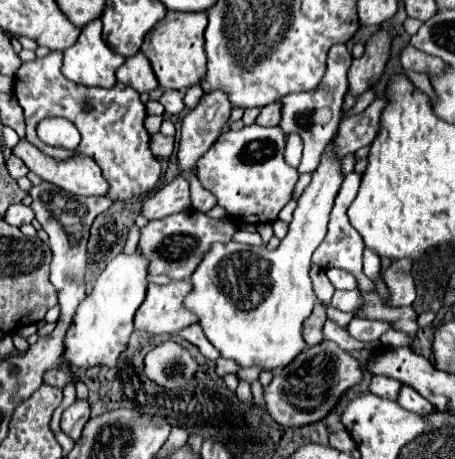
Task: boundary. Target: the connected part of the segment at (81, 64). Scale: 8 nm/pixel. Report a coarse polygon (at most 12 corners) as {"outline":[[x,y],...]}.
{"outline":[[100,20],[82,28],[64,50],[62,74],[112,88],[124,56],[112,52]]}

